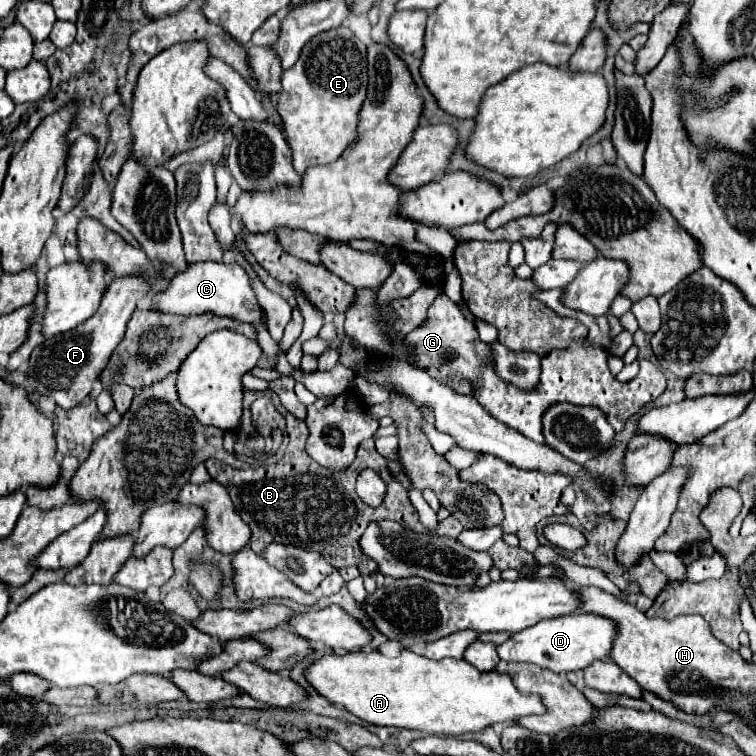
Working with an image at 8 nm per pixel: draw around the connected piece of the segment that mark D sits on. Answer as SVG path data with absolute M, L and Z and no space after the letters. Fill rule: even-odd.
M571 612L559 618L543 620L519 634L513 634L507 642L497 646L497 654L501 660L531 662L561 674L571 670L583 670L595 660L609 660L613 638L615 638L615 624L611 620L599 618L595 614Z

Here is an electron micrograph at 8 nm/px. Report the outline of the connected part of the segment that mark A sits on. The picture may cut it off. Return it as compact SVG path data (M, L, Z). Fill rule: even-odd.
M355 650L343 656L327 654L327 656L317 658L313 664L309 664L303 674L307 682L321 696L325 696L331 704L347 708L353 716L357 716L359 720L367 724L399 726L399 728L421 730L427 734L437 734L437 736L459 736L465 732L479 732L495 722L515 722L521 716L543 714L545 710L539 698L519 694L519 690L513 686L507 674L479 672L475 666L471 666L465 660L451 660L451 658L427 660L425 656L419 656L411 650L403 650L395 658L383 656L377 650L371 650L371 652Z

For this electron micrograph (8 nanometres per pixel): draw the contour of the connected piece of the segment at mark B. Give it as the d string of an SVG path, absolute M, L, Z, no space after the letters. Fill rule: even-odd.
M275 396L275 404L277 408L283 412L285 420L287 420L287 426L289 426L289 446L285 450L285 456L275 462L275 464L269 464L269 466L261 466L257 470L241 470L241 468L231 468L227 464L223 464L221 460L215 460L215 458L209 458L205 462L205 468L209 472L209 476L219 482L221 486L225 486L231 494L231 500L235 504L235 508L239 510L241 518L249 524L251 528L251 540L249 540L249 548L255 552L255 554L261 554L263 548L271 542L283 542L283 544L295 544L295 546L301 546L305 550L313 550L313 552L319 552L323 554L323 558L327 558L335 568L345 568L345 566L351 566L355 564L359 568L359 572L365 576L365 574L375 574L377 572L377 566L371 558L367 558L361 550L359 550L359 536L363 534L363 530L379 520L379 518L391 518L395 522L399 522L401 526L405 528L413 528L413 530L421 530L423 524L419 522L419 514L417 510L413 508L413 504L409 502L407 498L407 492L403 486L399 486L399 482L393 478L393 474L387 470L387 460L375 450L375 444L373 444L373 438L369 440L363 440L359 444L359 450L357 450L357 458L355 462L347 468L347 472L343 474L335 474L323 466L319 466L313 458L309 458L309 454L305 452L305 440L307 440L307 426L303 420L297 420L293 414L289 414L277 400ZM357 468L375 468L383 480L387 482L389 490L387 490L387 496L383 500L381 506L377 508L371 508L367 506L355 492L355 478L357 478Z

